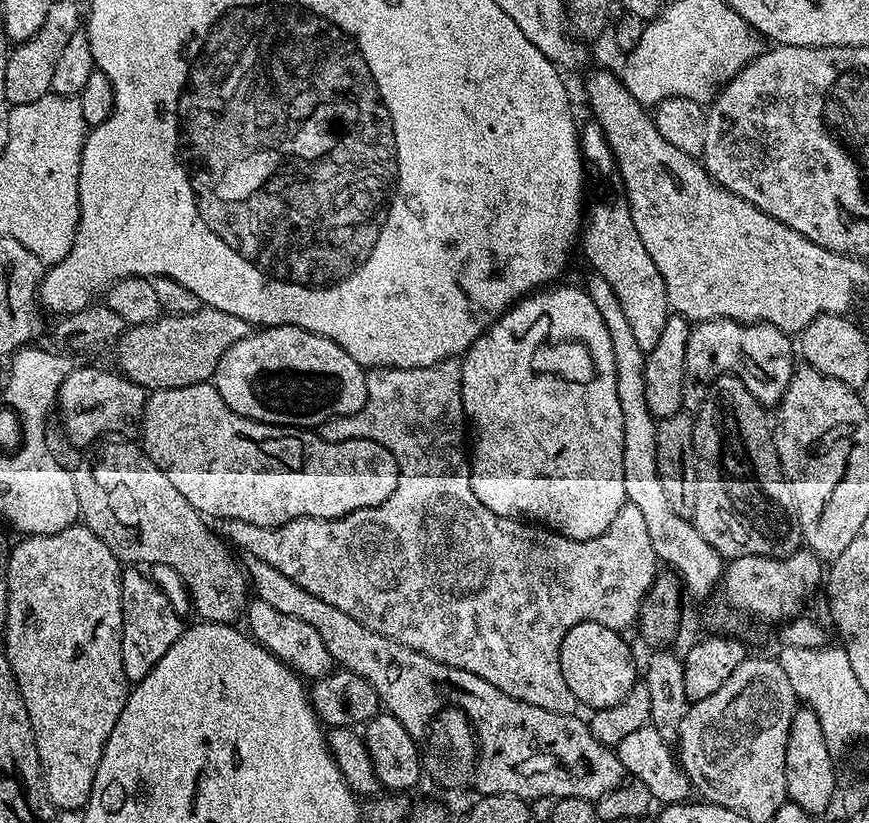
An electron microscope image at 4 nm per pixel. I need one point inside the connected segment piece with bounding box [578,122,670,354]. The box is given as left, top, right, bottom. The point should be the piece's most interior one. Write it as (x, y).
(612, 245)

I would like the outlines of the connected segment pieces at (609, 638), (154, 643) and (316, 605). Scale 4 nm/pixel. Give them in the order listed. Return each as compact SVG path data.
M582 622L562 638L560 651L560 665L562 678L566 678L566 686L570 686L570 694L588 710L609 708L638 683L638 664L628 649L628 644L623 640L621 633L615 628L607 628L598 622Z
M128 566L121 571L122 614L124 629L122 630L122 666L126 670L126 678L130 682L139 682L146 678L162 662L162 654L178 642L186 627L185 621L180 621L172 600L147 576L147 571L136 566Z
M248 556L246 562L246 575L255 599L274 606L274 610L279 610L281 614L290 614L293 618L314 626L332 660L343 671L366 678L366 682L374 686L381 705L391 716L398 718L402 726L406 726L411 736L423 737L438 713L446 708L459 708L461 712L465 712L478 737L478 763L474 769L474 784L476 780L477 793L480 796L514 794L529 802L547 796L582 798L595 802L624 783L626 773L622 762L616 757L615 747L598 742L587 719L579 720L579 715L571 712L542 710L542 706L530 706L530 702L510 698L510 694L502 694L498 686L490 686L486 678L470 674L470 670L446 666L418 650L410 650L410 646L402 646L402 642L394 642L394 638L386 638L386 634L370 630L370 626L362 626L358 618L350 618L350 614L342 614L338 606L330 606L322 602L322 598L314 598L310 590L302 590L298 582L286 578L286 574L274 570L274 566L269 566L267 562L253 556Z

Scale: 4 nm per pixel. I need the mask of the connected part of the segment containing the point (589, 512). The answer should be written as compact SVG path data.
M548 286L517 300L471 344L459 361L464 419L470 429L470 467L467 478L478 502L482 502L486 510L511 520L543 526L549 532L557 532L571 540L589 540L598 538L598 534L606 534L614 518L618 518L622 506L628 503L626 478L622 478L622 406L618 406L614 346L610 346L610 330L606 330L606 322L602 322L598 306L590 302L583 287L556 287L560 286Z

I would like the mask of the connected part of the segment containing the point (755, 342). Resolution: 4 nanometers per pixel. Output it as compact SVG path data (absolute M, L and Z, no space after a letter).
M701 320L690 334L690 342L686 346L686 370L682 386L683 411L694 414L702 406L708 393L708 386L719 376L736 376L754 394L759 404L775 406L786 394L790 386L790 378L794 371L794 340L789 333L778 330L769 324L739 324L737 320Z

